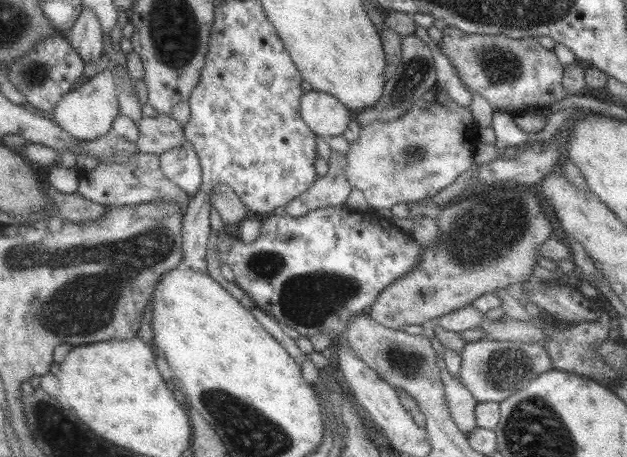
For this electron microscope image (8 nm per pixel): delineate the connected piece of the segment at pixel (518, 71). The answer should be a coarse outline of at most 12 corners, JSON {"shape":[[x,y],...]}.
{"shape":[[447,26],[461,84],[509,115],[569,96],[538,38]]}

